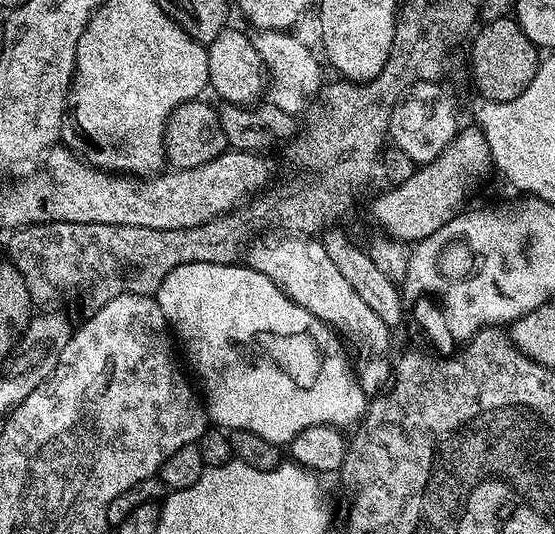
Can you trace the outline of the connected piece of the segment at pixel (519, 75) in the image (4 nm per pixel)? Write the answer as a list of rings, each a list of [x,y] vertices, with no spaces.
[[[512,17],[484,23],[472,35],[472,42],[469,70],[473,73],[473,86],[485,102],[510,102],[525,91],[527,84],[531,84],[539,65],[539,50],[523,36]]]

